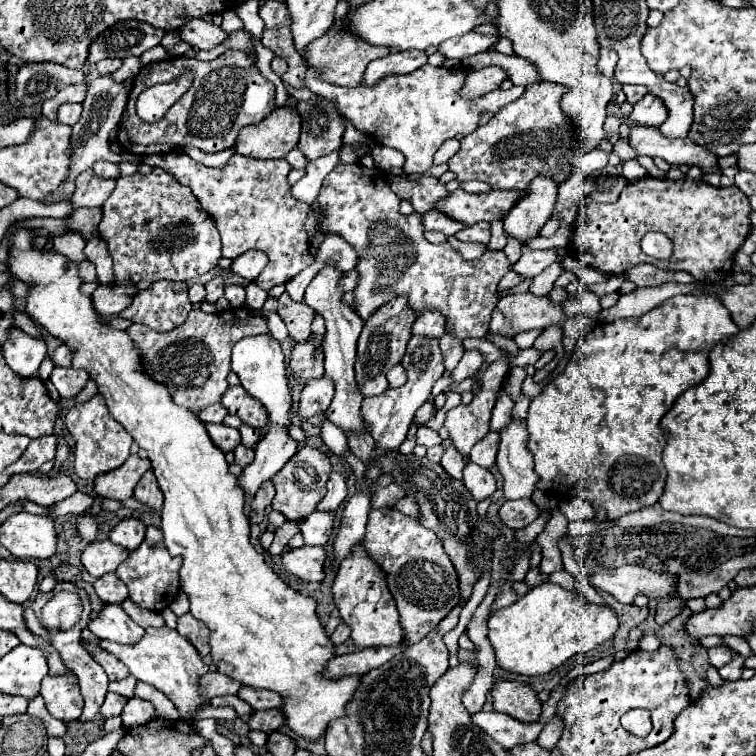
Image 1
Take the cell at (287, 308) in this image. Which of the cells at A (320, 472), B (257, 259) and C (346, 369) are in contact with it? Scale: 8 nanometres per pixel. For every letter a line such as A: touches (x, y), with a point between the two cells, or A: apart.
A: apart
B: apart
C: touches (310, 306)

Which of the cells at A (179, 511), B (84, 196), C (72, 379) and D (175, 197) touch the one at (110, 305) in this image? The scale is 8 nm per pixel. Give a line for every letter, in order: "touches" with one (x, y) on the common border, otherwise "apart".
A: touches (95, 310)
B: apart
C: apart
D: touches (123, 284)

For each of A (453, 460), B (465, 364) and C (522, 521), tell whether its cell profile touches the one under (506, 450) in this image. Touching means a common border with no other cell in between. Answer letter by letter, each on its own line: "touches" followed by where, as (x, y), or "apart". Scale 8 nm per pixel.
A: apart
B: apart
C: touches (516, 499)

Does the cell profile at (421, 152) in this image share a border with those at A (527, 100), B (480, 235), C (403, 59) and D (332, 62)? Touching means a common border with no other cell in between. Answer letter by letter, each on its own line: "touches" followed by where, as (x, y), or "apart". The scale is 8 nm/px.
A: touches (512, 101)
B: apart
C: touches (392, 74)
D: touches (331, 82)

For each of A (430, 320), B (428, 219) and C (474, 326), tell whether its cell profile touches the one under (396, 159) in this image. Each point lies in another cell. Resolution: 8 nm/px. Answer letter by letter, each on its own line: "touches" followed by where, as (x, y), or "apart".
A: apart
B: apart
C: touches (382, 169)

